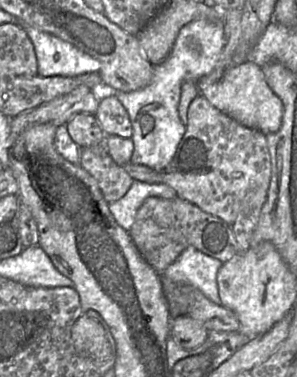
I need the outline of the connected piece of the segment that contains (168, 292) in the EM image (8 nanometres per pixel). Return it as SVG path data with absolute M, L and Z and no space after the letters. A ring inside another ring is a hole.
M162 275L161 282L171 318L185 315L200 321L208 331L239 332L240 323L232 310L212 302L193 286L174 283Z

